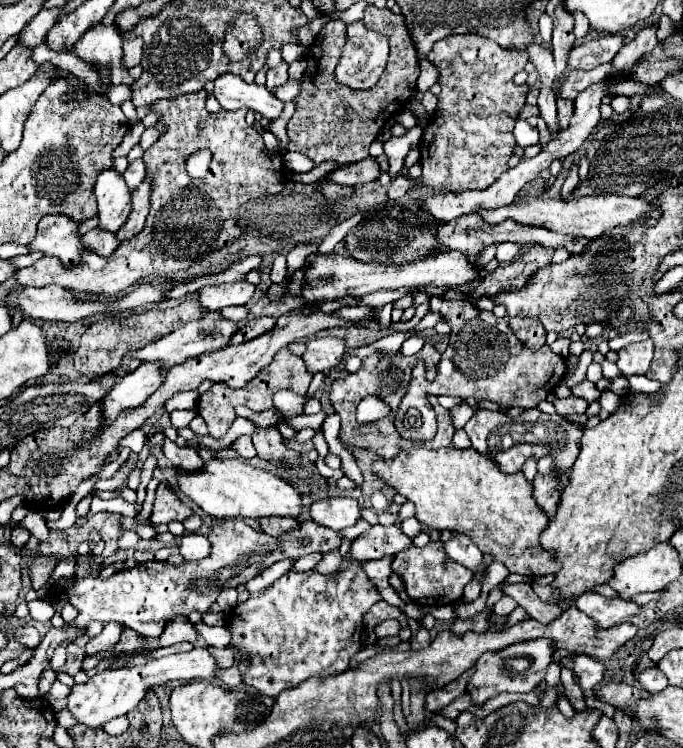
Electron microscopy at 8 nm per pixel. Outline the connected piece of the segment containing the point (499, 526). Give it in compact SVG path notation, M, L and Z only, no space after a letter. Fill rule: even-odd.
M454 446L440 448L440 450L426 450L426 448L414 448L414 450L402 450L394 460L376 460L374 472L384 478L392 488L396 488L406 500L410 500L416 506L416 518L420 514L422 524L426 524L432 530L442 528L458 528L458 532L472 538L472 542L486 554L492 554L496 562L502 562L510 572L522 574L528 578L538 578L546 574L554 574L562 568L562 564L554 558L552 550L544 550L540 546L538 536L546 528L546 514L534 500L534 486L524 478L522 472L516 474L504 474L494 460L488 456L482 456L474 448L458 450Z

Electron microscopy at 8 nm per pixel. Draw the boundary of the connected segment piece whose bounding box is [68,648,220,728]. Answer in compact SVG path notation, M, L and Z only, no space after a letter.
M194 648L186 654L172 654L160 660L150 660L142 666L132 666L132 668L120 668L120 670L102 670L96 676L92 676L86 684L76 684L70 694L68 694L68 710L74 714L74 718L80 724L98 728L106 724L112 718L124 716L130 710L134 710L140 700L146 696L146 692L154 686L162 686L172 680L214 680L216 670L216 660L210 656L206 648Z

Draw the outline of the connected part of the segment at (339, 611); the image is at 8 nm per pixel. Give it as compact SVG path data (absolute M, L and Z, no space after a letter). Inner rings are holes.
M372 526L370 532L358 536L350 554L342 558L336 574L320 574L318 570L296 572L290 568L280 580L262 592L238 604L226 626L232 634L230 648L248 660L242 682L256 688L264 696L276 698L282 690L290 690L312 676L342 674L352 656L362 648L362 616L376 604L380 594L364 572L364 562L394 556L412 546L398 526Z

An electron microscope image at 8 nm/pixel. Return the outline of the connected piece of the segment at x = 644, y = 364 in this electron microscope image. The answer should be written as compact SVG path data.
M652 340L642 342L642 344L630 344L618 352L616 366L620 374L632 376L632 374L646 374L654 354L654 344Z

